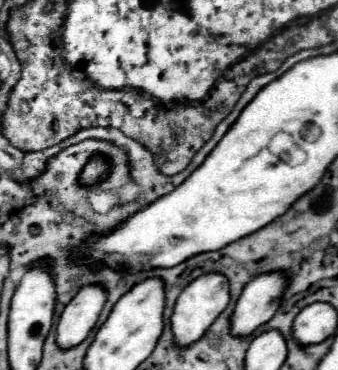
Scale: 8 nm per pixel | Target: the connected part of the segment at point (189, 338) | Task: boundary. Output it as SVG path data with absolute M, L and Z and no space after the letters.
M208 273L204 277L198 277L196 281L192 281L192 285L188 285L172 311L172 335L174 335L174 343L180 349L186 349L190 345L194 345L204 333L206 329L212 325L212 321L226 309L228 305L228 281L224 281L224 277L220 277L220 273Z

